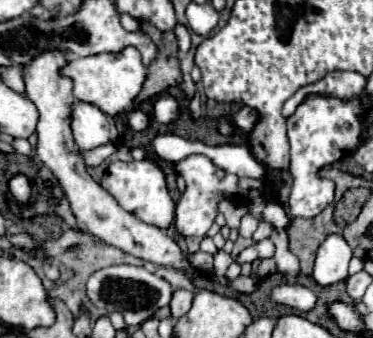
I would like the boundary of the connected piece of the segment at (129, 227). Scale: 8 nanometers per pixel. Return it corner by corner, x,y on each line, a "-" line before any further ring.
48,51
42,53
40,57
36,57
36,61
32,61
32,65
28,65
28,69
24,71
24,81
26,81
26,95
30,97
30,101
36,105
38,113
40,113
40,121
38,121
38,143
36,143
36,155
38,159
54,173
54,177
60,181
64,195
70,201
72,213
76,215
78,227
88,229
94,237
102,239
108,245
114,245
134,257
140,257
144,261
152,261
156,265
164,265
164,267
174,267
178,271
184,273
198,273
182,255
180,247
176,245
174,239
170,239
166,235
164,229
148,225
140,219
136,219
132,213
124,211
110,193
106,193
96,181
92,181
92,177
86,171
86,163
82,159
82,153
76,149
74,137
72,137
72,105
74,105
74,97
72,97
72,81
68,81
66,77
60,75
60,67
64,67
68,63
66,53
56,53
56,51

